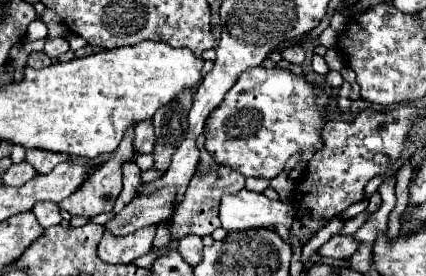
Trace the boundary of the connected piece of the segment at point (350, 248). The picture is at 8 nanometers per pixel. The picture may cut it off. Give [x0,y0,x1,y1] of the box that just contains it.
[319,234,359,258]

